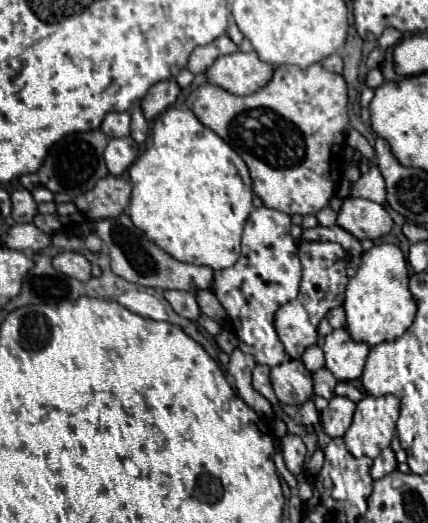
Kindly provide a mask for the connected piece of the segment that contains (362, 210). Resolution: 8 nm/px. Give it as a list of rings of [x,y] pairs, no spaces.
[[[345,198],[343,208],[337,216],[337,224],[359,240],[375,240],[389,234],[393,228],[389,212],[381,204],[365,198]]]

